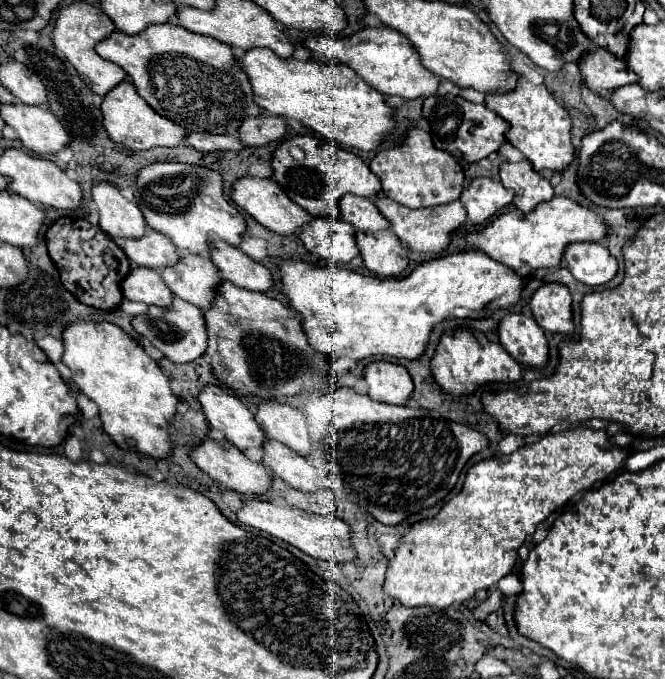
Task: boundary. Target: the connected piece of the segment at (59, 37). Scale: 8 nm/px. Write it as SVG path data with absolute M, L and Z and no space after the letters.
M72 2L64 8L58 10L58 16L56 16L56 24L54 24L54 32L52 32L52 42L58 50L64 52L64 56L68 58L68 62L76 68L76 72L80 74L80 78L92 88L92 92L96 92L98 96L106 96L116 84L120 84L122 80L126 80L126 72L100 58L94 50L94 46L104 40L108 34L112 34L116 30L116 26L112 24L112 20L100 10L100 8L94 8L92 4L86 4L86 2Z

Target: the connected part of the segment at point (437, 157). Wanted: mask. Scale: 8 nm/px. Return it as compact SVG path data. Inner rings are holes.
M410 126L406 130L402 144L378 152L372 158L370 168L382 182L382 194L408 208L426 208L452 202L458 200L462 192L462 166L452 154L436 148L430 134L426 130L420 130L418 126Z

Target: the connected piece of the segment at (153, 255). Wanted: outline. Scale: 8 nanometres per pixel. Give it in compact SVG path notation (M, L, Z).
M148 228L142 238L124 238L122 250L132 266L148 266L154 270L172 266L178 260L178 252L176 246L172 246L172 240L152 228Z

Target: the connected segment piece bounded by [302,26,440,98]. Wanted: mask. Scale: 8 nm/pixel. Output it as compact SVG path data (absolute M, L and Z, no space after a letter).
M380 26L380 28L362 28L350 36L344 38L332 38L332 36L320 36L320 34L310 34L302 40L302 44L310 50L312 58L322 62L342 62L350 66L364 82L368 82L372 88L384 92L384 94L394 94L400 98L426 98L428 94L434 94L438 88L438 76L428 72L420 62L418 56L412 48L412 44L396 30Z

